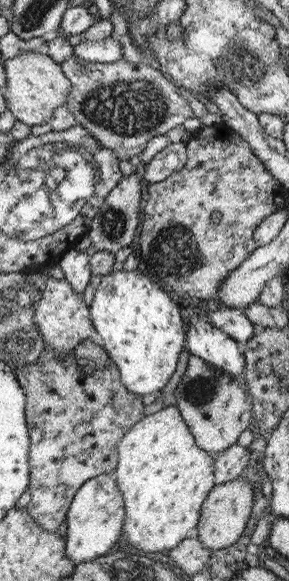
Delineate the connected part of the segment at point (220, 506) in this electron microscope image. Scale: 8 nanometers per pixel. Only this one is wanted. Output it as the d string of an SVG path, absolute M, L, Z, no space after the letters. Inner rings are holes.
M244 475L238 476L233 481L221 483L221 485L213 485L205 501L201 504L199 519L193 533L203 550L207 549L213 552L226 549L237 542L239 535L245 529L247 519L249 519L252 497L251 485Z

